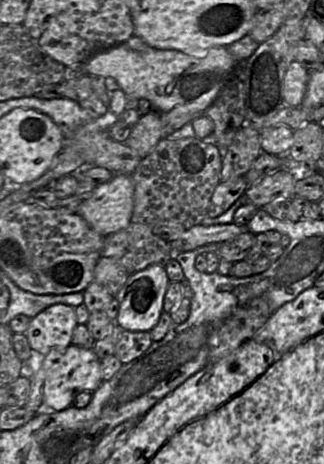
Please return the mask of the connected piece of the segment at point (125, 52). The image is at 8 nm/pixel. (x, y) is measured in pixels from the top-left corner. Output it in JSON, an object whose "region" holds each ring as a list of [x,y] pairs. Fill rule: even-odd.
{"region":[[[135,35],[109,49],[96,52],[83,63],[88,75],[112,77],[126,95],[151,101],[161,113],[184,106],[198,114],[203,114],[214,102],[237,65],[225,46],[214,46],[203,54],[192,55],[179,50],[154,48]]]}

